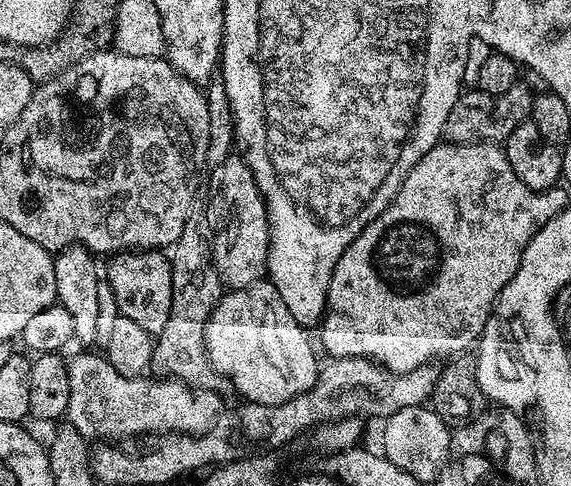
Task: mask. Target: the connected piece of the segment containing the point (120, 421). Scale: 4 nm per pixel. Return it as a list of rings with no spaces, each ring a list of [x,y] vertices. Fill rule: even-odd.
[[[80,352],[73,358],[67,359],[68,371],[70,372],[70,404],[66,415],[67,421],[78,428],[83,438],[89,440],[132,440],[137,436],[149,434],[205,434],[220,417],[225,399],[213,390],[193,390],[177,378],[167,376],[157,380],[152,376],[143,378],[127,378],[118,372],[114,372],[107,357],[98,358],[92,352]]]

